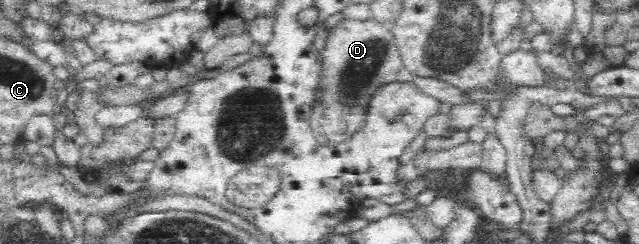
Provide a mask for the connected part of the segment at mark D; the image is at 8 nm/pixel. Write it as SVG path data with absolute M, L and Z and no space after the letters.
M374 18L359 22L357 20L343 19L327 33L325 46L317 51L320 66L320 78L314 90L314 104L311 108L309 122L319 140L319 144L339 144L349 140L355 132L365 130L369 120L369 108L373 98L379 94L381 88L387 84L399 82L401 84L414 84L415 74L409 72L402 61L397 45L394 44L393 35L385 22L379 23Z

